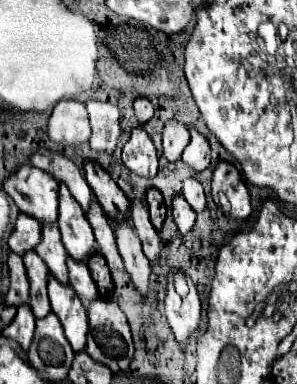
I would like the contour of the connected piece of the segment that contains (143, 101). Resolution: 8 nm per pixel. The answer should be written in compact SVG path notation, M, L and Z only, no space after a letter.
M136 98L134 100L134 112L140 122L148 122L154 116L154 106L148 98Z

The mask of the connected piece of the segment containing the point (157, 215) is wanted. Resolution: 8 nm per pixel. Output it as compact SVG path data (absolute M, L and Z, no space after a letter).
M148 188L146 190L146 204L148 204L150 220L152 220L154 228L160 230L162 228L162 222L164 222L164 216L166 216L166 206L164 206L162 194L156 188Z

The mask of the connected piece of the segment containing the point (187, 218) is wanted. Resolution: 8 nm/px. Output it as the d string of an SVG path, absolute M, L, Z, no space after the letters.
M176 194L172 200L172 218L174 218L180 234L188 234L194 226L196 212L192 210L192 206L188 206L188 202L184 200L182 194Z

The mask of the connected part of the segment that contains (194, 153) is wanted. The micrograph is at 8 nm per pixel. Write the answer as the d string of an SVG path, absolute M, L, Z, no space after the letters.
M188 126L190 128L190 144L186 146L184 154L182 154L182 160L192 166L196 172L202 172L210 166L210 142L206 136L202 136L194 126Z

